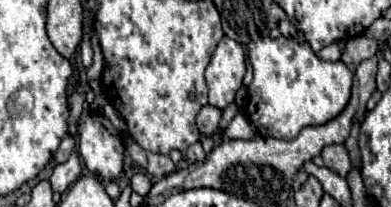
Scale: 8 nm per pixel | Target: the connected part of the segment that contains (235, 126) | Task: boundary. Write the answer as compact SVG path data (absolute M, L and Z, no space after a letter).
M238 113L232 123L226 127L224 131L230 139L242 139L242 141L252 141L256 137L256 131L254 131L254 125L248 121L246 115Z

